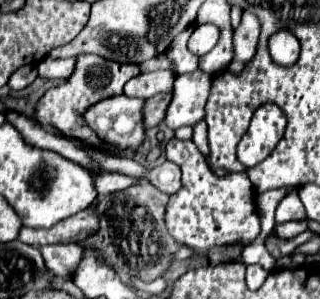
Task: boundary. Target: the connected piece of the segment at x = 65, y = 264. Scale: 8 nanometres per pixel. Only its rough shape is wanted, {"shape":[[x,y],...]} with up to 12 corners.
{"shape":[[78,243],[46,245],[48,269],[70,277],[78,267]]}

